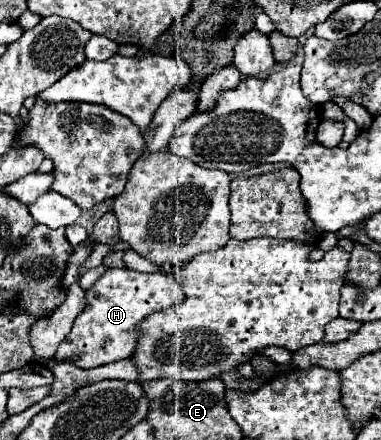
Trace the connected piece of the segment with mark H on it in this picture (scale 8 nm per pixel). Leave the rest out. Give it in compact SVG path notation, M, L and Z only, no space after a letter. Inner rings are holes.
M106 269L100 279L86 289L86 307L74 321L72 331L60 343L56 361L70 361L76 367L90 369L112 361L128 359L140 339L138 325L152 313L180 305L184 291L174 273L140 273L132 269Z

